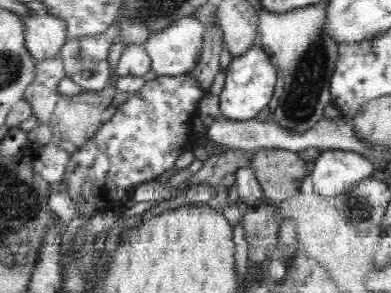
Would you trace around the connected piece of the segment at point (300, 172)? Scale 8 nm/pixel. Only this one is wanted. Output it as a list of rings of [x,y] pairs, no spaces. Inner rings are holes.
[[[264,148],[252,153],[250,168],[258,178],[264,203],[273,204],[296,196],[310,168],[301,153]]]

